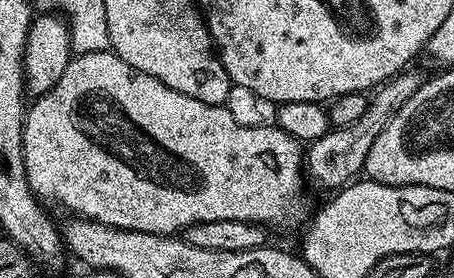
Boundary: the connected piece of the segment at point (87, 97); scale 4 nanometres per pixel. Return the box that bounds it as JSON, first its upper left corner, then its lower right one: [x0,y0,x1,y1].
[23,51,305,235]

